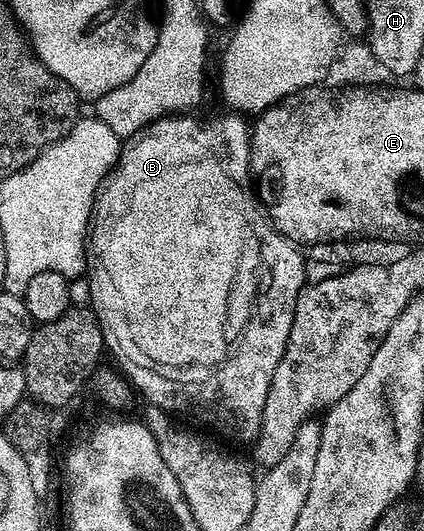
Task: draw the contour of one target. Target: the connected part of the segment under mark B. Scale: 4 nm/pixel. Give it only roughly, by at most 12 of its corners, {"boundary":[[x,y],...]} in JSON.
{"boundary":[[249,122],[123,150],[86,242],[149,406],[255,442],[305,281]]}

